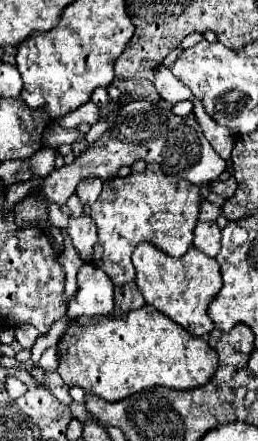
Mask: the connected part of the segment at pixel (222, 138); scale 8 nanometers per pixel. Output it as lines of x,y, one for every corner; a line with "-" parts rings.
195,102
195,116
197,116
199,124
201,124
201,130
203,130
205,138
211,142
213,150
215,150
221,158
229,160
231,148
233,148
233,144
235,144
233,132
227,130
225,126
221,126
221,124
213,122
205,112
201,112
201,104
199,104
199,102

